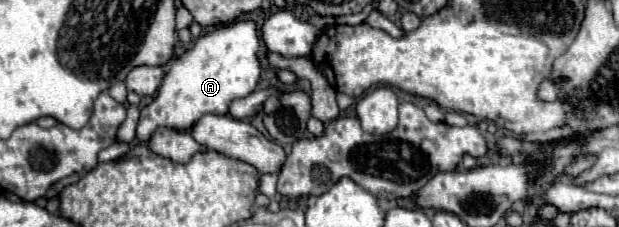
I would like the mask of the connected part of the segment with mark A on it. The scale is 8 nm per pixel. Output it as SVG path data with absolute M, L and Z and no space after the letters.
M236 20L200 36L184 56L176 58L170 72L164 76L158 96L140 112L136 138L148 142L158 126L188 130L202 114L226 114L232 100L244 98L256 90L264 58L260 48L262 38L254 20Z

